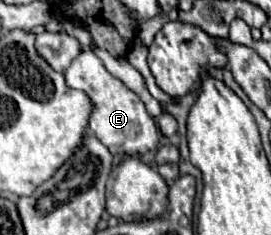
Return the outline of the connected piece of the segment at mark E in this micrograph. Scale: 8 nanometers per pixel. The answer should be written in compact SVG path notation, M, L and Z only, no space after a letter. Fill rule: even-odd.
M81 51L71 67L63 71L65 81L71 89L83 91L91 105L91 117L89 117L89 129L97 135L97 139L113 153L113 155L141 155L147 151L153 151L159 141L157 125L153 117L143 107L143 101L129 91L117 77L113 77L101 63L101 59L91 51Z

